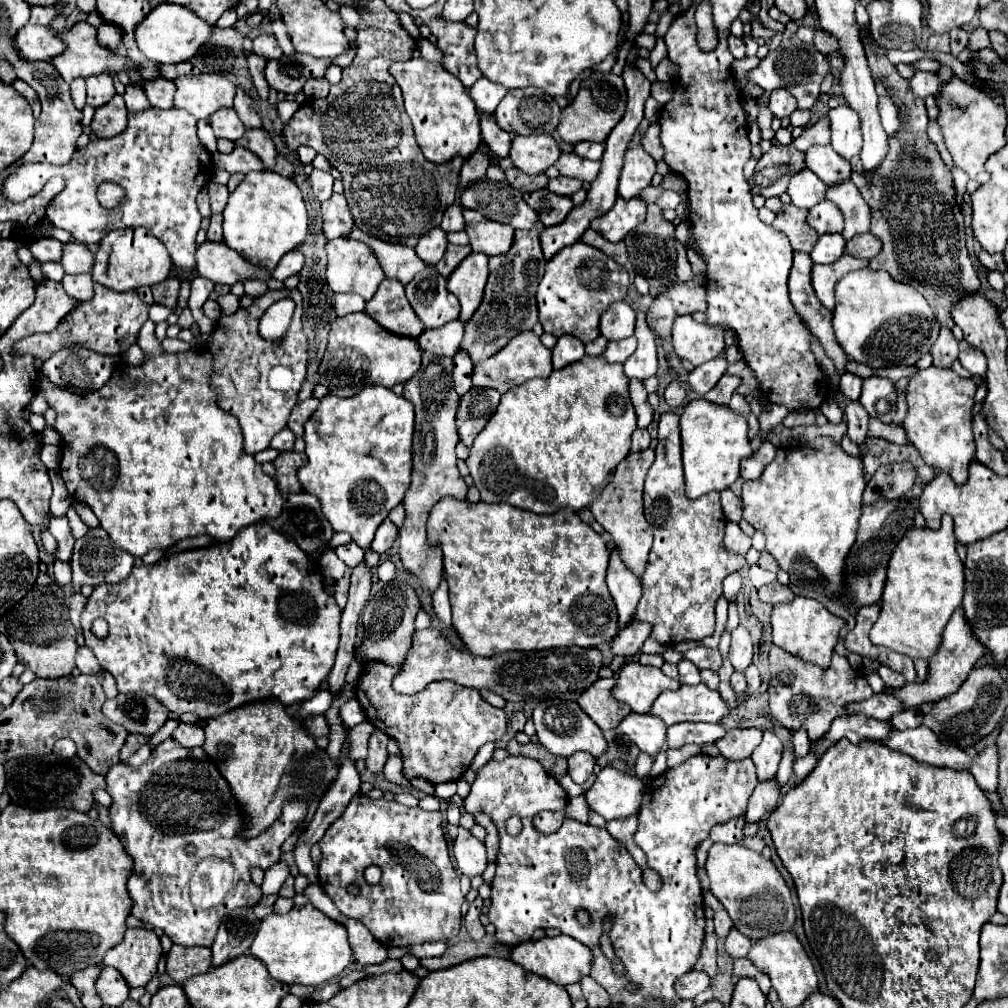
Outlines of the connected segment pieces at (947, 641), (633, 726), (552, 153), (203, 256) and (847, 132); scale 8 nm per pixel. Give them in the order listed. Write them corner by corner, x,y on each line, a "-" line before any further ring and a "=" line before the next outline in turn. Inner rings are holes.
957,608
949,620
949,624
945,626
945,632
943,632
943,640
941,640
941,646
939,646
939,652
937,656
933,656
933,660
929,662
929,678
919,684
905,684
901,690
893,692
893,690
887,690
891,694
895,694
899,700
903,700
905,708
907,710
913,710
913,708
919,708
921,704
925,702
937,702
941,700
943,696
949,696
953,692
957,692
957,688
963,684
963,680
967,680
969,676
969,670
975,668
977,660
985,654
985,648
983,644
973,636
973,632
969,632
969,624
965,624
965,616
961,616
961,608
=
631,712
629,716
625,716
625,720
621,720
619,728
623,734
627,734
639,746
641,752
647,752
651,756
655,756
665,744
667,726
661,724
661,720
657,716
=
549,134
515,136
509,158
525,174
541,174
561,156
557,142
=
209,242
197,246
197,274
215,282
215,284
229,284
245,282
247,278
261,278
267,280
271,272
265,272
263,268
253,268
247,260
237,256
233,248
229,248
225,242
=
837,106
829,114
831,120
831,146
841,158
851,160
861,152
861,122
857,112
849,106

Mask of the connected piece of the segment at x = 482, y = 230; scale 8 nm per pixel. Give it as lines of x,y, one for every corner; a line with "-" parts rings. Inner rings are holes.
463,210
463,216
473,252
485,252
487,256
501,256
509,252
513,244
513,228
509,228
509,224
489,220
473,210

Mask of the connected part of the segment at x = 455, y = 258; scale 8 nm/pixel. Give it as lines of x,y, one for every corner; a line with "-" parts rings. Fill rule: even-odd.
449,244
445,256
443,256
435,266
437,266
437,270
441,272
441,276
449,278
449,274
451,274
451,272
459,266
459,262
461,262
463,258
467,258
469,254
471,254
469,244
467,244
467,246
453,246
453,244

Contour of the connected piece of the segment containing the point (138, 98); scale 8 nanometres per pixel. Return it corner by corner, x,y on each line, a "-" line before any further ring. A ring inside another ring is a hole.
137,84
135,88
137,88
139,92
127,92
127,94
125,94
127,110
129,110
129,112
141,112
141,110
145,110
145,108
151,108
149,100
145,98
145,92
143,92
141,84

